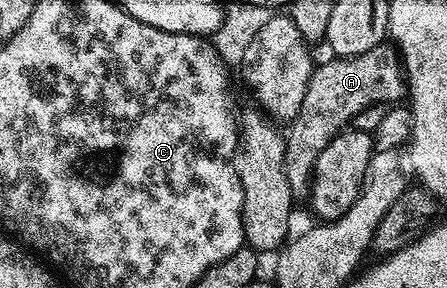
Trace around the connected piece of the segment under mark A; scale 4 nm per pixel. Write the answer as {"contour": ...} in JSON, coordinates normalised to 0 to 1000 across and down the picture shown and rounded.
{"contour":[[[852,153],[828,167],[828,181],[810,181],[790,201],[745,198],[743,215],[725,215],[705,233],[694,264],[694,292],[685,306],[685,333],[676,333],[676,375],[667,375],[667,403],[655,410],[640,451],[635,486],[635,580],[640,625],[649,625],[655,677],[687,677],[698,625],[698,587],[707,576],[711,542],[747,486],[763,451],[772,448],[821,368],[834,361],[886,361],[908,326],[908,247],[899,205],[877,153]]]}

